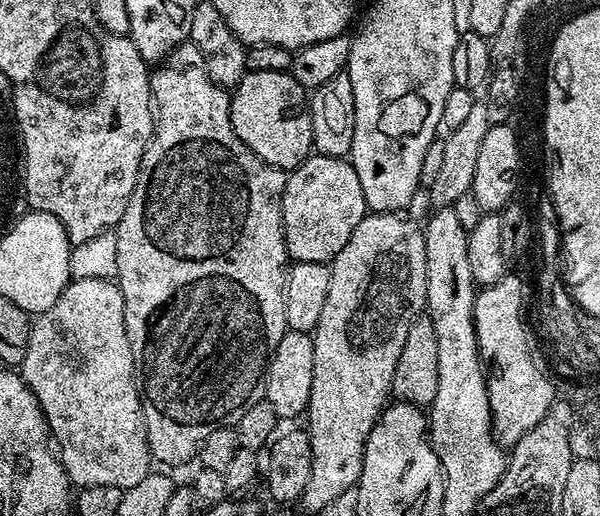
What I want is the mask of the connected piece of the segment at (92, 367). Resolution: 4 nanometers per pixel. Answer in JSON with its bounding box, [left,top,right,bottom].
[20,278,152,489]

